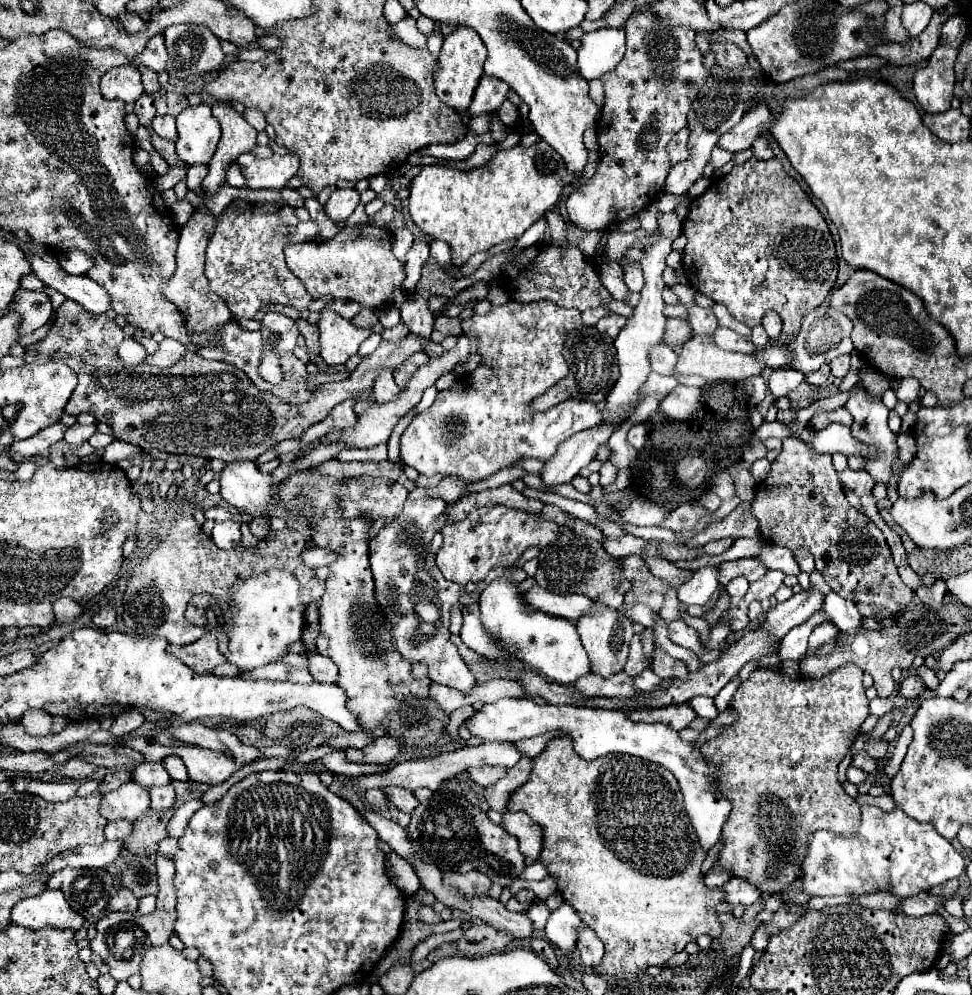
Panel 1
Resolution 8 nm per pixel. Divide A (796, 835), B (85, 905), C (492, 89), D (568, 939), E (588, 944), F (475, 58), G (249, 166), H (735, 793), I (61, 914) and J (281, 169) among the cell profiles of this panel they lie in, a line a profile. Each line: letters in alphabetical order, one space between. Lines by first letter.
A H
B
C
D
E
F
G J
I

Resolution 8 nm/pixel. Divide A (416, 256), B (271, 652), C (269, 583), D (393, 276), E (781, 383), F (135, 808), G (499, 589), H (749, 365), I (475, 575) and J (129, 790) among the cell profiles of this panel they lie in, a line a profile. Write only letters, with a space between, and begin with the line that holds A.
A
B C
D
E
F J
G
H
I

